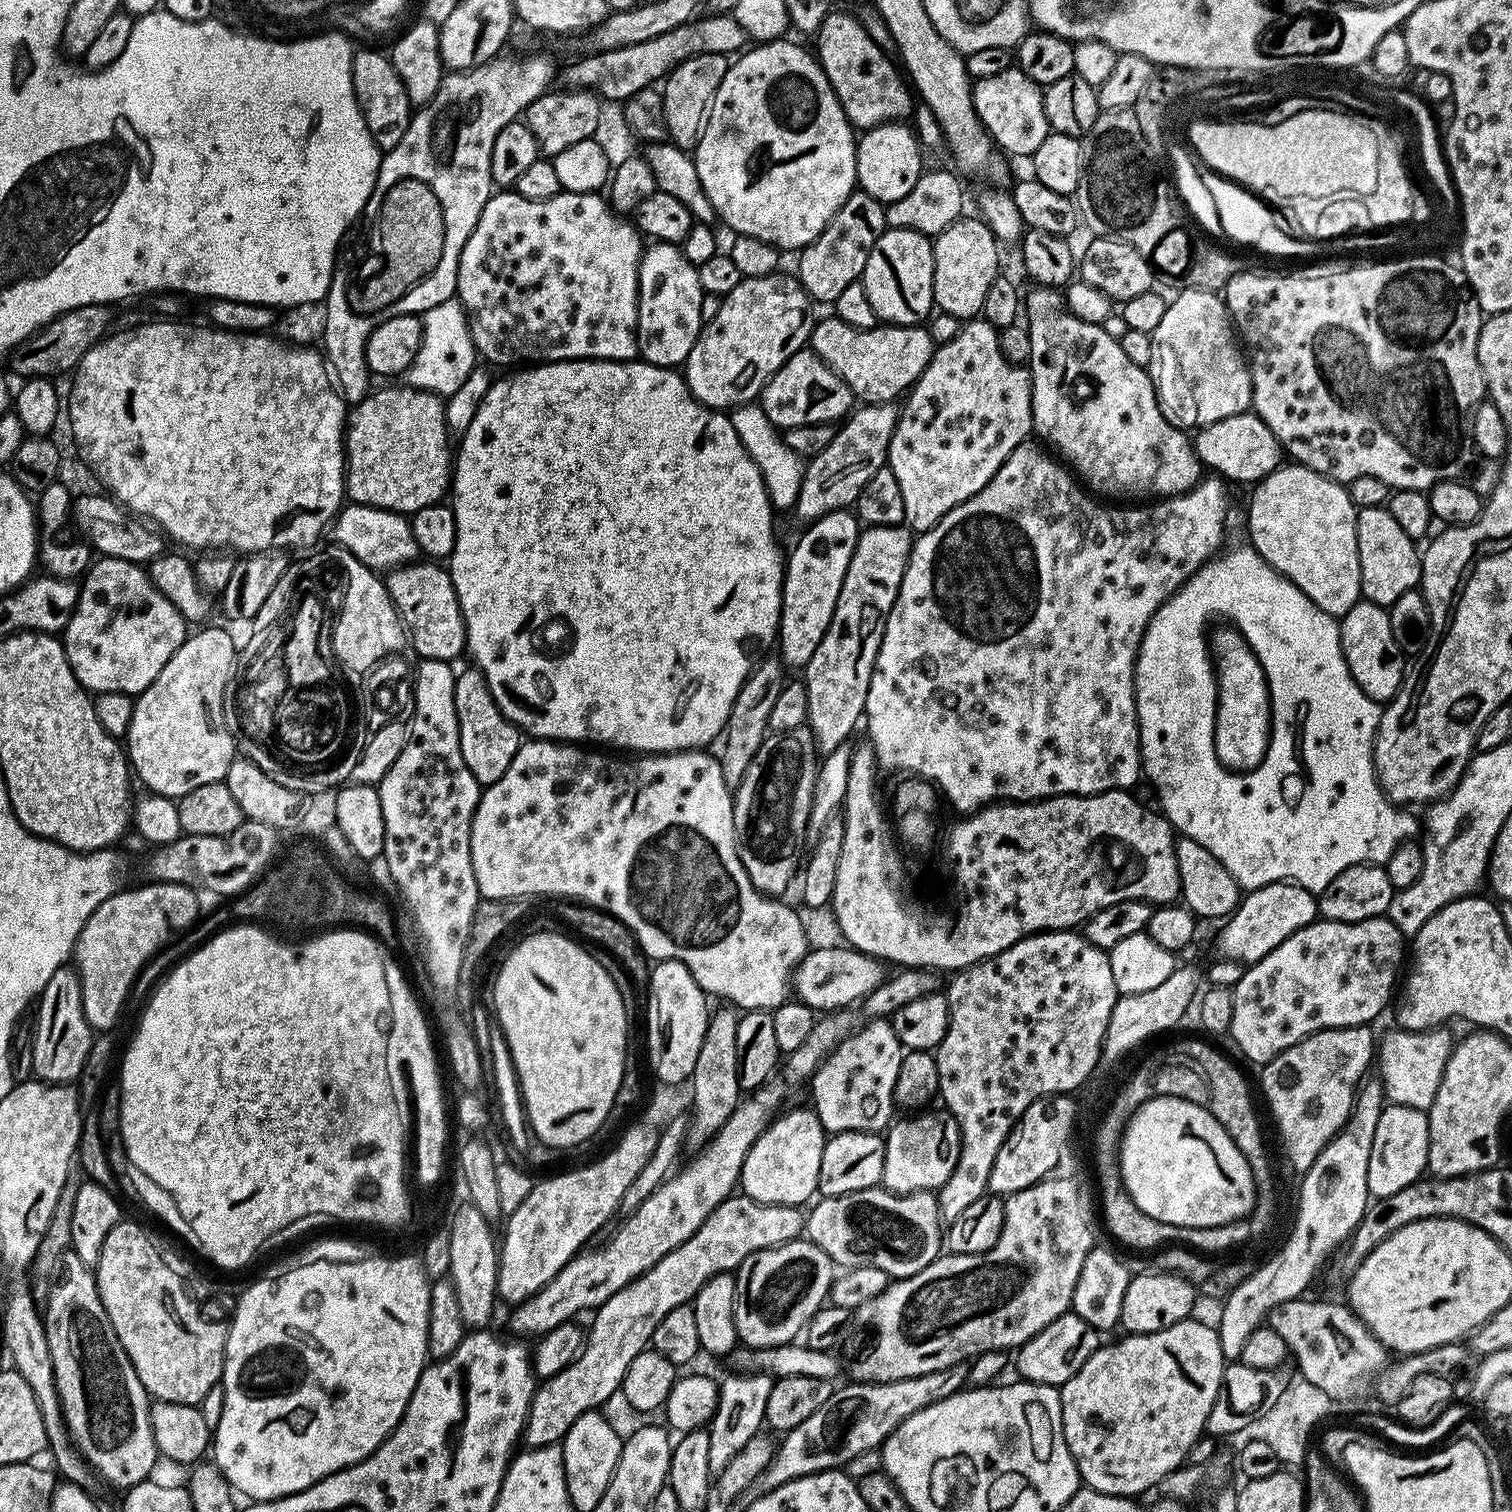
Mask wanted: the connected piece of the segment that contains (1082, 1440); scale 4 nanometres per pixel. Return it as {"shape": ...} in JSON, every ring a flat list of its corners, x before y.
{"shape":[[1189,1318,1178,1322,1174,1326,1166,1326,1157,1332,1124,1334,1121,1335,1121,1340,1116,1340,1113,1344,1101,1343,1100,1349,1094,1354,1090,1354,1090,1358,1086,1358,1086,1366,1082,1366,1082,1370,1078,1370,1078,1374,1074,1374,1074,1378,1070,1378,1070,1382,1059,1385,1062,1426,1064,1427,1066,1446,1074,1458,1076,1468,1080,1471,1081,1481,1087,1487,1111,1496,1139,1497,1141,1495,1139,1492,1144,1492,1147,1488,1150,1488,1150,1490,1155,1489,1160,1479,1183,1465,1190,1448,1205,1435,1207,1419,1210,1418,1210,1412,1218,1396,1226,1361,1222,1354,1220,1335,1216,1333,1215,1327,1211,1323,1209,1325,1203,1324,1202,1321,1196,1319]]}

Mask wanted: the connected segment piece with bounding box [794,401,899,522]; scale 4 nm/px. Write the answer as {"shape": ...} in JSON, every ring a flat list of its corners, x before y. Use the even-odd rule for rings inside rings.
{"shape":[[888,401,884,404,862,404,859,405,837,429,830,445,826,446,822,453,811,457,805,463,802,490,799,492,794,514,804,520,811,522,827,513,843,511,851,507,861,492,861,487,866,484,877,473,880,468,885,467,888,459,890,438,893,437,894,426,897,425,899,407]]}

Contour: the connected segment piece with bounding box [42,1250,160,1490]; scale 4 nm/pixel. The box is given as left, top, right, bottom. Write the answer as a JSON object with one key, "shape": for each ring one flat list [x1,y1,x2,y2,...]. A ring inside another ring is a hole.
{"shape":[[70,1250,62,1258,60,1271,52,1282,48,1302,42,1308,42,1319,50,1346,50,1362,54,1366,56,1393,60,1399,64,1420,68,1424,69,1436,81,1456,99,1477,101,1475,120,1490,127,1490,149,1479,153,1475,156,1462,160,1460,152,1428,152,1402,126,1350,122,1350,122,1342,118,1342,114,1326,110,1326,110,1318,98,1294,95,1271,88,1268,76,1252]]}

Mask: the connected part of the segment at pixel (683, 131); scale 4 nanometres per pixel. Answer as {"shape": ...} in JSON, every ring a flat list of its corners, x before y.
{"shape":[[698,54,682,61,668,73,662,84,662,95,665,130,671,143,685,150,695,149,700,141,700,134,704,131,704,122,714,94,722,78,726,78,729,63,729,57,722,54]]}

